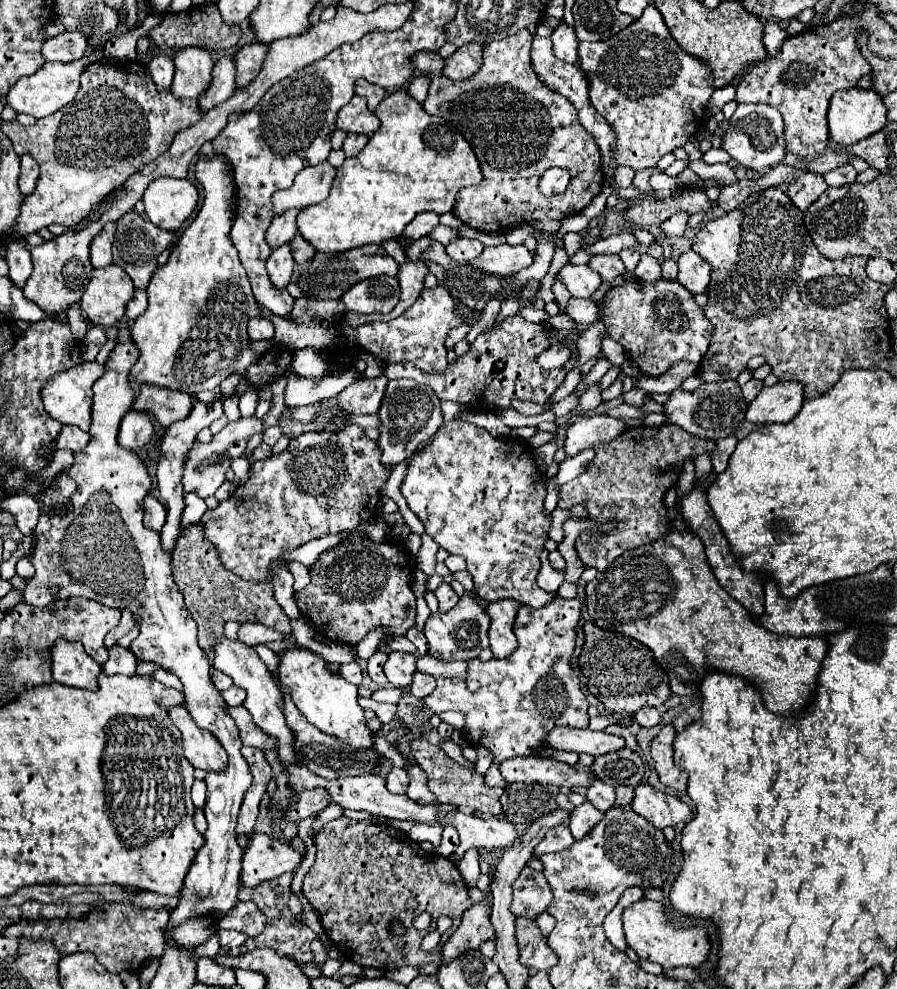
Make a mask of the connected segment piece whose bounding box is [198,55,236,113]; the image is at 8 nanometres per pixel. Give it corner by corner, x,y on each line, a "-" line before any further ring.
228,55
228,57
222,57
216,65
214,65
214,71
212,71
212,83
208,85
208,89
198,97
198,107
202,113
214,109
216,105
224,103
234,91
236,91
236,83
234,83
234,77
236,77
236,69
232,65
232,57
234,55

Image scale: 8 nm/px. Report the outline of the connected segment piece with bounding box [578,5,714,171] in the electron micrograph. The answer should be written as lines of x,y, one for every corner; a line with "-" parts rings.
648,5
644,15
636,19
628,29
620,31
616,37
598,43
580,43
578,55
582,69
588,73
590,79
590,103
616,131
616,141
612,143
616,165
628,165
634,171
654,167
660,157
682,147
704,127
706,105
710,95
714,93
710,71
700,59
678,49
676,41
668,33
668,27
662,21
660,11
654,5

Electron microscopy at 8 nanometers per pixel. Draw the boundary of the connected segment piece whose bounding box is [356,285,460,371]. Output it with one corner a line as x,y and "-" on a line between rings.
434,287
434,289
424,289
416,303
404,311
398,319
392,319
388,323
366,323
356,327
360,347
372,353
376,359
380,359
384,365
392,363
402,363
402,361
412,361
424,371
444,371
448,361
446,361
446,347
444,339
452,327
460,325
460,317
456,317
454,311
454,299
444,287

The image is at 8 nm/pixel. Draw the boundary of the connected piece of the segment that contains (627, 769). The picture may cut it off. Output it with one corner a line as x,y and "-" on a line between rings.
628,747
596,757
592,765
596,777
612,787
616,785
632,785
636,787
644,777
644,763
638,753
630,751

